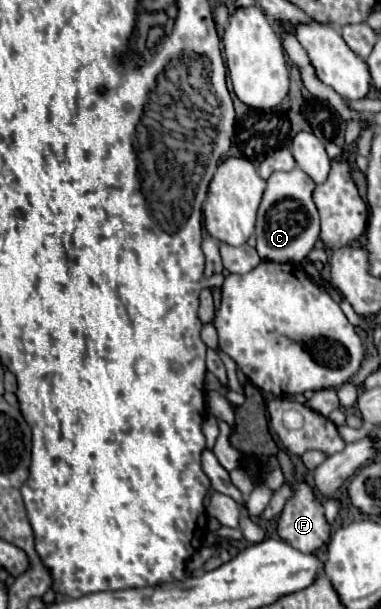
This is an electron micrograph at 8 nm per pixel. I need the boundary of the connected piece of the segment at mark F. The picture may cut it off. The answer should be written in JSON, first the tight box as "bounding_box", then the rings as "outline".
{"bounding_box":[278,483,330,553],"outline":[[[300,483],[278,519],[278,535],[302,553],[322,549],[330,539],[324,507],[308,483]]]}

